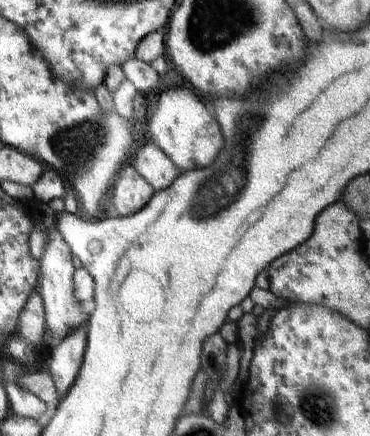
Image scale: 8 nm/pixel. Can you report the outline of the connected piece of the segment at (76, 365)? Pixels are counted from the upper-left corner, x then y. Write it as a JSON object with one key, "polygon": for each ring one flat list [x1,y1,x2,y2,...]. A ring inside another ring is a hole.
{"polygon":[[80,326,48,348,48,372,52,376,52,382,60,399,74,384,81,370,86,343,87,326]]}

